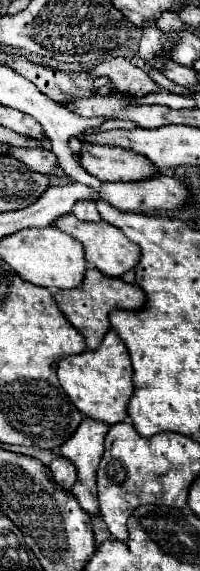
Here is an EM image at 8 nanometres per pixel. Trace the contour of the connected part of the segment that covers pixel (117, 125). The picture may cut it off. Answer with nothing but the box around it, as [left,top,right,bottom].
[87,119,135,133]

